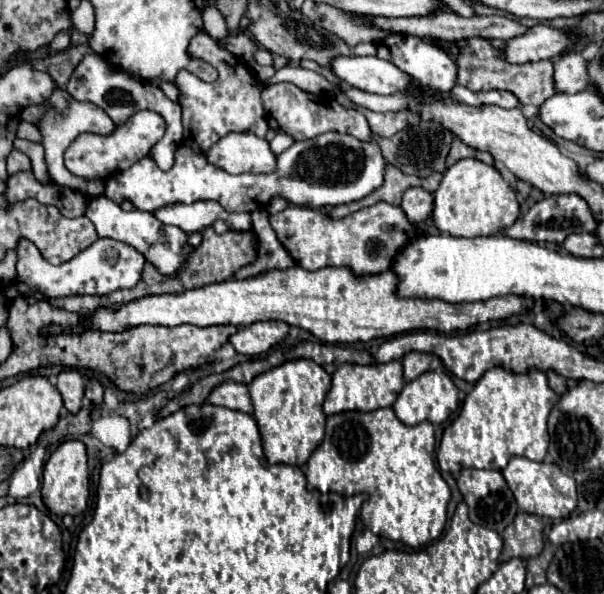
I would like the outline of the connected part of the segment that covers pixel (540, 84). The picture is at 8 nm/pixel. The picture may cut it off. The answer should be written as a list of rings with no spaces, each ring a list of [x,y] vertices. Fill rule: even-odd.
[[[422,37],[426,43],[434,43],[442,47],[456,63],[458,67],[458,77],[456,85],[468,87],[470,91],[490,91],[490,89],[502,89],[510,91],[518,97],[522,105],[540,105],[544,99],[548,99],[554,91],[552,87],[552,61],[538,61],[538,63],[524,63],[524,65],[512,65],[506,61],[504,53],[500,49],[492,47],[486,39],[482,37],[470,37],[466,39],[464,45],[458,47],[458,55],[452,55],[452,43],[450,41],[436,41],[432,37]]]

